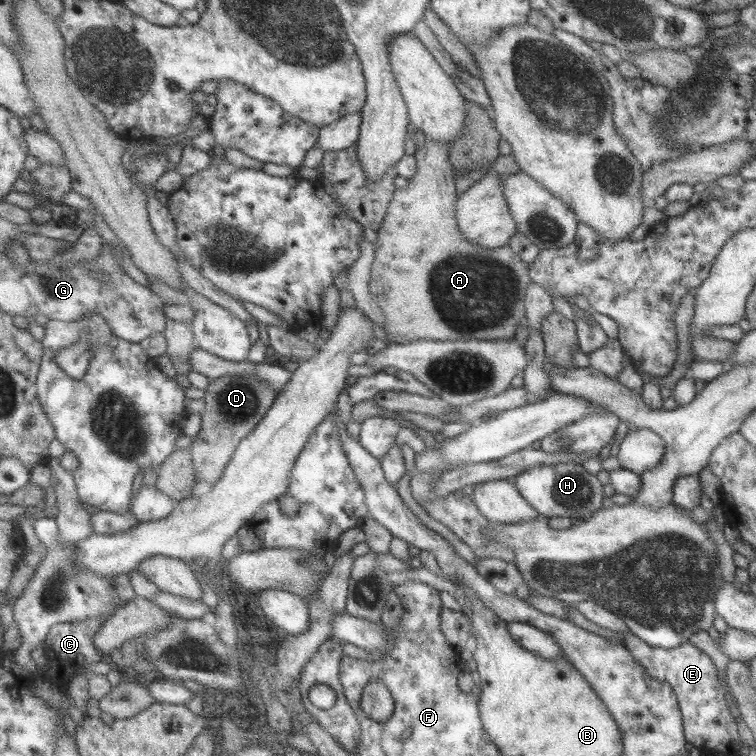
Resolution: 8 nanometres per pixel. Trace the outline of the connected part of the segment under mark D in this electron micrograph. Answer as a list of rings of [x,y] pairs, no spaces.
[[[227,374],[223,378],[210,381],[209,388],[204,394],[203,426],[191,445],[197,470],[197,484],[202,482],[213,487],[213,484],[223,478],[225,468],[236,454],[239,444],[256,430],[275,404],[277,396],[278,393],[269,384],[259,380],[255,374],[247,376]]]

